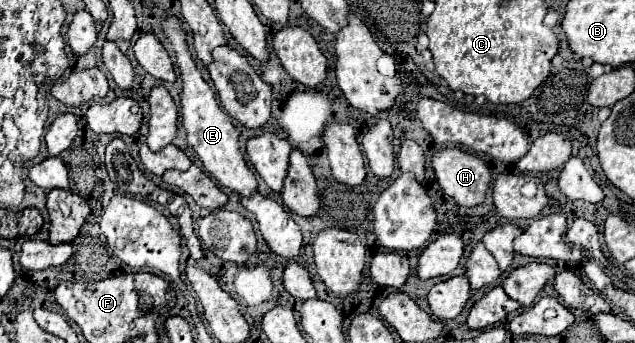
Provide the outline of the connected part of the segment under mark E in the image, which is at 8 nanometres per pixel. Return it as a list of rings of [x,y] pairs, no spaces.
[[[173,16],[167,18],[165,20],[165,34],[173,44],[173,50],[177,54],[177,66],[181,70],[181,80],[183,80],[181,118],[183,118],[183,126],[187,130],[187,142],[193,146],[193,150],[201,158],[205,172],[215,176],[221,186],[237,192],[243,198],[253,196],[257,192],[257,180],[255,180],[253,170],[249,170],[249,166],[243,158],[243,152],[239,146],[239,132],[231,124],[229,116],[223,110],[219,110],[219,104],[217,104],[213,90],[209,88],[209,84],[203,80],[201,72],[197,70],[197,66],[187,50],[185,32],[181,30],[181,20],[177,20]]]

